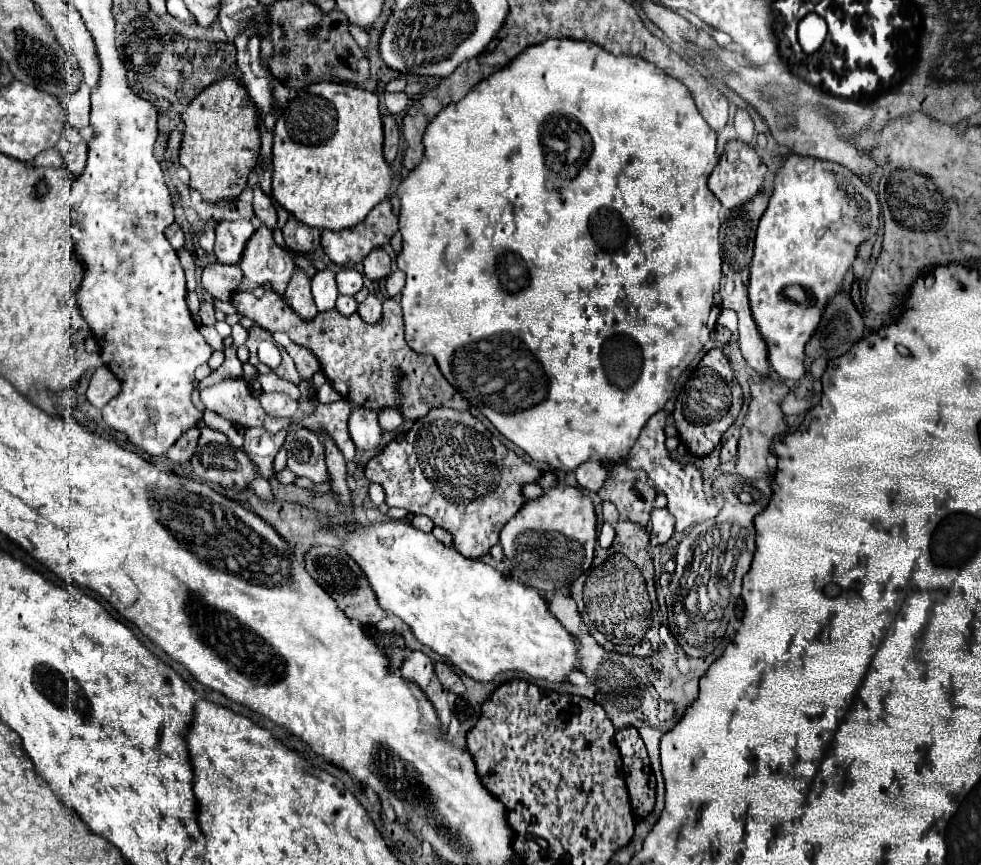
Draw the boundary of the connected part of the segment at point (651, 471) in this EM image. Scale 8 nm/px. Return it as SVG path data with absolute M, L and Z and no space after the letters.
M660 410L646 422L636 444L632 446L630 454L626 456L626 466L634 468L634 470L644 470L648 474L648 478L654 482L654 486L666 494L666 498L668 498L666 508L676 518L676 532L684 534L694 524L714 518L718 514L718 510L722 508L722 500L716 500L716 498L704 494L702 472L700 472L698 464L680 464L670 456L670 452L666 448L666 434L664 434L666 420L668 420L668 412Z

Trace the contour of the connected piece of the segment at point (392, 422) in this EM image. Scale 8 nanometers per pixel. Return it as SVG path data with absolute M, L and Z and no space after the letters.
M398 408L378 410L378 418L380 418L380 426L384 432L394 432L402 424L402 414Z

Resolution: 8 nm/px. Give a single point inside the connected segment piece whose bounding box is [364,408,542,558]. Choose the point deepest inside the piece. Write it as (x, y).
(477, 491)

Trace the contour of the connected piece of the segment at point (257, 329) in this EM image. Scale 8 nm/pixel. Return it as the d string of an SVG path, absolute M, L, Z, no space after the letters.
M254 324L252 328L248 328L246 346L248 346L248 350L250 350L250 364L256 366L256 368L260 370L260 374L268 374L270 368L264 366L264 364L258 360L256 350L258 350L258 344L260 344L262 340L270 340L270 338L272 338L272 332L266 332L266 328L262 328L262 326L258 326L258 324Z

